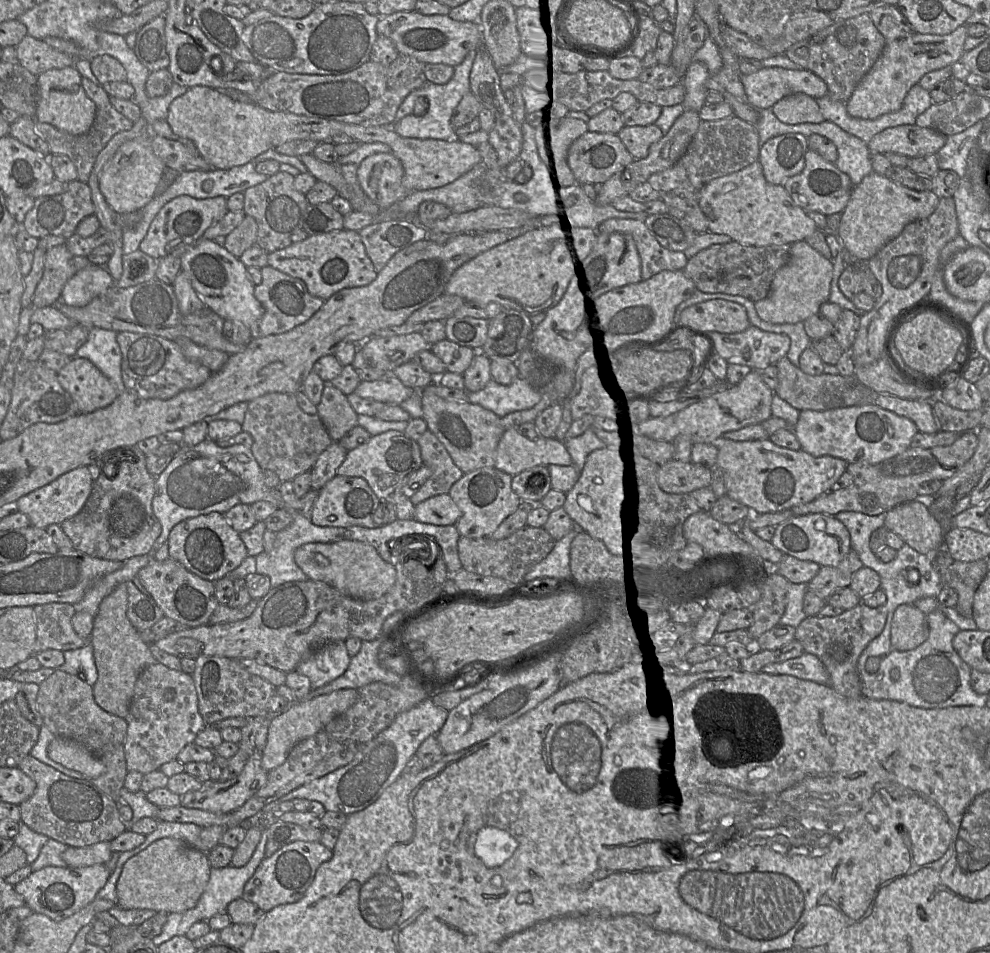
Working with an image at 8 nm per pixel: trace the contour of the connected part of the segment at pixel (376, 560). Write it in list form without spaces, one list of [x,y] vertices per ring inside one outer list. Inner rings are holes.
[[[360,541],[307,543],[294,551],[294,561],[310,580],[322,581],[341,593],[361,600],[374,600],[385,595],[395,584],[397,572],[384,561],[377,550]]]

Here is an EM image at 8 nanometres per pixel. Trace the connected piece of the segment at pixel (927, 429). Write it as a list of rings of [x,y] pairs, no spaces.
[[[877,394],[874,398],[874,404],[910,419],[919,432],[934,434],[940,431],[933,414],[932,403],[929,401],[913,401],[891,395]]]

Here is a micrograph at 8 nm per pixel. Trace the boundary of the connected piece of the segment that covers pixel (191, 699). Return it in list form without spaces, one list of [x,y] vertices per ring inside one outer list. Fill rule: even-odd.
[[[159,662],[147,666],[139,675],[125,720],[128,724],[124,746],[127,770],[143,775],[176,760],[178,753],[207,727],[199,713],[192,675]]]

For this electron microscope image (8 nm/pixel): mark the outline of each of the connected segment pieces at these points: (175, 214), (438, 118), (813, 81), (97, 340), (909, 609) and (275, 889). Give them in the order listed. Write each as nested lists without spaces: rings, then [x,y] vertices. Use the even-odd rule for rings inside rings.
[[[181,195],[167,202],[151,222],[139,250],[155,259],[170,255],[184,246],[197,243],[211,225],[221,220],[228,212],[227,197],[218,196],[207,199],[195,199]]]
[[[470,51],[464,60],[454,67],[453,77],[446,84],[426,82],[421,88],[412,91],[399,106],[391,128],[402,137],[437,140],[457,139],[451,125],[451,118],[463,96],[470,92],[470,72],[477,51]],[[419,97],[425,97],[429,102],[428,111],[423,116],[413,114],[415,102]]]
[[[762,67],[752,74],[740,74],[746,102],[756,109],[772,108],[782,98],[805,93],[815,99],[828,93],[826,83],[813,72],[781,67]]]
[[[95,327],[89,330],[89,336],[86,343],[84,343],[77,350],[77,357],[89,359],[105,376],[107,376],[111,383],[115,385],[118,393],[127,391],[122,379],[122,353],[117,342],[117,333],[114,330],[107,330],[100,327]]]
[[[914,604],[899,605],[891,621],[891,648],[896,651],[913,650],[929,636],[929,626],[924,614]]]
[[[292,842],[262,860],[245,884],[243,898],[256,904],[264,912],[279,905],[298,902],[311,886],[318,867],[332,856],[333,852],[320,842]]]

